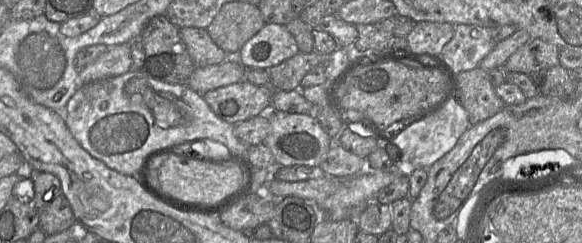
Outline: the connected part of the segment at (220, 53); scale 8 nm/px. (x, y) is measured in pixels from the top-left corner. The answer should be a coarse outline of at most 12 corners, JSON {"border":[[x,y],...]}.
{"border":[[207,29],[179,33],[196,67],[216,65],[227,53]]}

